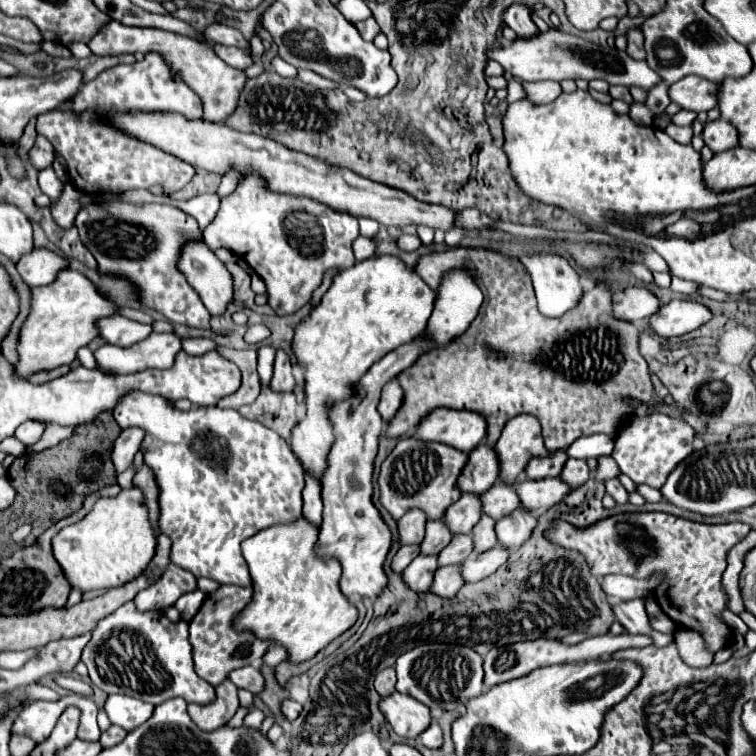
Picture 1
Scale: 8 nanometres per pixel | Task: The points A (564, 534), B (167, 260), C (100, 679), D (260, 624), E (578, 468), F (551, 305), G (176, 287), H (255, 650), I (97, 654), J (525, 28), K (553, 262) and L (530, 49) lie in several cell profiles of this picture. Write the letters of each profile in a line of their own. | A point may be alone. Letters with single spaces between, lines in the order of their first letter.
A
B G
C I
D
E
F K
H
J
L

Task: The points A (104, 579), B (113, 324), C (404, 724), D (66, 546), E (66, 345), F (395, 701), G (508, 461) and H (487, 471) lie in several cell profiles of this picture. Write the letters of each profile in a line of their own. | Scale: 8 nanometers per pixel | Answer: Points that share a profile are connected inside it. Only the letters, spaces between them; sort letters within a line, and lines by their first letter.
A D
B
C F
E
G
H

